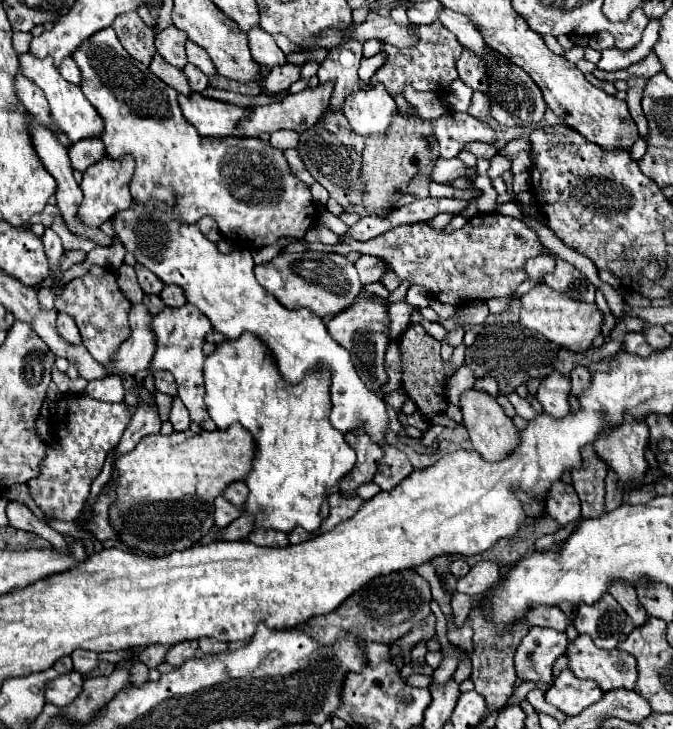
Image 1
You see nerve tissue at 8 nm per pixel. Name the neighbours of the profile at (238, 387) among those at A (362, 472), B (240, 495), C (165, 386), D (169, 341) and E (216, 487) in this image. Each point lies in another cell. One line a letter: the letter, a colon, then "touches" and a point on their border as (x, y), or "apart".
A: touches (350, 468)
B: touches (247, 495)
C: apart
D: touches (205, 395)
E: touches (252, 437)

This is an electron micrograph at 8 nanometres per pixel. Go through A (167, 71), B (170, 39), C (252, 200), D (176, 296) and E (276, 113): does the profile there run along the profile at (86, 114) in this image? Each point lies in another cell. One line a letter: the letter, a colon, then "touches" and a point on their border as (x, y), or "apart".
A: apart
B: apart
C: touches (94, 108)
D: apart
E: apart

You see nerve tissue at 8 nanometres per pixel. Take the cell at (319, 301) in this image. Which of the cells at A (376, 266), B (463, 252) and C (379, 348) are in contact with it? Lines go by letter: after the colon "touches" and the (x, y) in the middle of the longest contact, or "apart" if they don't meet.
A: touches (358, 274)
B: touches (326, 251)
C: touches (344, 310)

